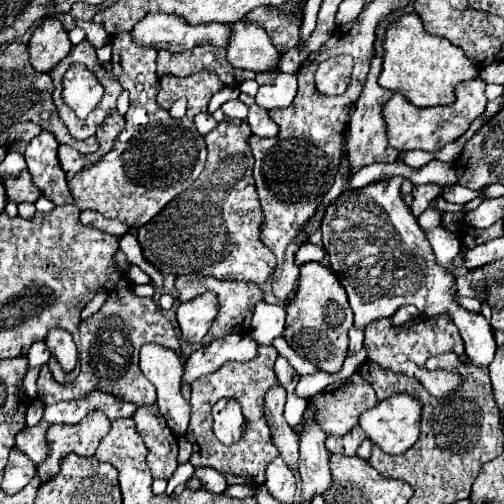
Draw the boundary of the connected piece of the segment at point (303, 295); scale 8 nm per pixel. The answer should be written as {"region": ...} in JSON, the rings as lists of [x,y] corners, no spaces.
{"region":[[[308,262],[308,264],[300,266],[298,290],[296,290],[294,300],[290,300],[286,304],[286,312],[288,312],[286,330],[282,336],[294,348],[294,352],[300,354],[302,358],[310,360],[322,372],[328,372],[328,374],[340,372],[342,364],[346,360],[346,352],[348,352],[348,330],[352,328],[352,310],[350,310],[342,284],[338,284],[338,280],[336,280],[336,274],[330,268],[322,266],[320,262]]]}

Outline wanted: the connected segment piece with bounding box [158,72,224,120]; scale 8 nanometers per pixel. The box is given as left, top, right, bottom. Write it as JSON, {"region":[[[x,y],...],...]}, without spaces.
{"region":[[[198,72],[188,78],[176,78],[176,76],[162,76],[160,80],[160,92],[158,92],[158,104],[168,110],[178,98],[188,100],[188,112],[186,116],[194,120],[196,114],[208,112],[210,98],[222,88],[222,80],[214,72]]]}

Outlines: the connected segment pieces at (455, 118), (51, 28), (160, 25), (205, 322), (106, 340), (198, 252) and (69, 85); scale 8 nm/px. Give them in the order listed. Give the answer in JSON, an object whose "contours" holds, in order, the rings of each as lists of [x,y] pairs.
{"contours":[[[[476,78],[472,82],[460,82],[456,86],[456,102],[440,108],[418,108],[410,104],[404,96],[394,94],[388,104],[384,106],[384,120],[388,128],[388,140],[390,146],[396,150],[442,150],[444,144],[458,140],[472,124],[474,118],[478,118],[486,108],[486,96],[484,96],[486,84]]],[[[44,20],[28,42],[30,64],[36,72],[50,72],[60,60],[68,56],[72,42],[60,20]]],[[[156,12],[156,14],[148,14],[144,20],[140,20],[134,30],[132,30],[132,38],[136,40],[136,44],[148,44],[154,46],[156,50],[164,48],[170,52],[184,52],[190,50],[194,46],[200,44],[212,44],[212,46],[220,46],[226,48],[232,36],[232,26],[230,24],[198,24],[198,26],[190,26],[186,22],[182,22],[182,18],[174,16],[174,14],[166,14],[166,12]]],[[[212,290],[200,294],[196,300],[182,302],[176,308],[176,316],[184,340],[200,342],[208,332],[212,320],[216,318],[216,312],[218,312],[218,300]]],[[[116,250],[114,262],[116,262],[116,268],[122,272],[122,280],[108,294],[108,300],[102,304],[102,308],[96,314],[92,314],[90,318],[84,318],[80,324],[82,372],[76,378],[76,382],[72,382],[68,386],[60,386],[52,378],[46,364],[40,370],[36,394],[45,405],[78,400],[78,398],[88,396],[94,390],[112,394],[112,396],[122,398],[124,402],[132,402],[136,406],[154,404],[156,402],[156,388],[148,378],[144,378],[144,374],[138,368],[140,348],[148,342],[158,342],[162,346],[176,350],[182,362],[186,360],[186,356],[180,352],[180,338],[178,338],[172,322],[168,318],[164,318],[162,310],[154,304],[152,298],[140,298],[132,292],[132,282],[128,280],[130,262],[122,250]]],[[[222,120],[210,134],[206,134],[208,162],[204,172],[188,190],[184,190],[170,204],[166,204],[166,208],[152,222],[140,228],[140,244],[148,262],[152,262],[162,272],[202,274],[214,276],[218,280],[244,280],[258,286],[272,276],[276,256],[260,240],[260,226],[264,222],[264,214],[252,178],[254,158],[248,146],[250,136],[252,130],[246,122],[234,124],[228,120]]],[[[72,64],[62,80],[62,100],[76,112],[78,118],[86,118],[102,100],[104,88],[98,78],[84,66]]]]}

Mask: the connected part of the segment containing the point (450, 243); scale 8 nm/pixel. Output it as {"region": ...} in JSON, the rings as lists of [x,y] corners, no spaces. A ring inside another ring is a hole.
{"region":[[[434,228],[434,230],[426,230],[426,238],[434,250],[436,264],[446,268],[456,278],[466,276],[468,272],[476,270],[476,268],[466,268],[466,266],[454,266],[454,260],[460,254],[460,240],[456,232],[448,228]]]}

